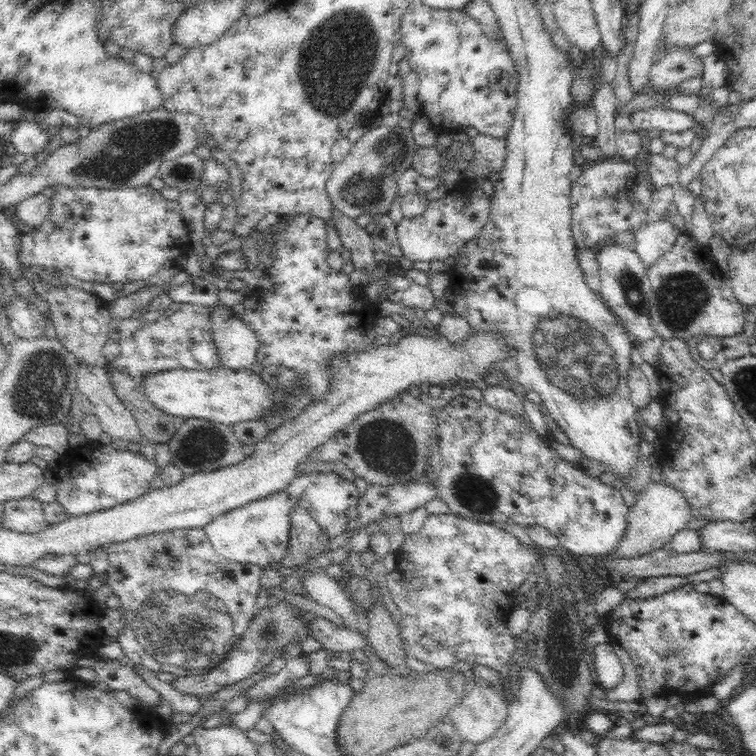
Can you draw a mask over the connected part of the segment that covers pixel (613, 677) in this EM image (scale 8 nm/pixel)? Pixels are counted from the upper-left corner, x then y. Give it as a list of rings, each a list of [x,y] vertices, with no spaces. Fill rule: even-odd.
[[[611,643],[598,644],[593,650],[595,657],[591,659],[593,675],[599,685],[607,690],[616,688],[624,678],[624,668],[611,645]]]

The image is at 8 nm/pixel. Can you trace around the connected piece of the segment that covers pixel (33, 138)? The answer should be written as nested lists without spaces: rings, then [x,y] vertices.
[[[35,120],[17,121],[11,132],[11,141],[18,153],[30,158],[46,147],[47,129],[42,128]]]

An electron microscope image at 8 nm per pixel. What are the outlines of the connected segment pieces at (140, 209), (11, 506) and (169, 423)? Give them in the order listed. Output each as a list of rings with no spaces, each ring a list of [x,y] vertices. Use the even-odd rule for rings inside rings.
[[[150,184],[118,189],[54,185],[53,189],[55,193],[50,198],[51,207],[46,220],[33,231],[20,235],[18,258],[23,266],[42,266],[48,273],[57,270],[78,280],[126,284],[136,280],[146,281],[160,272],[167,262],[176,263],[191,245],[179,200],[166,199],[159,190],[152,189]]]
[[[32,496],[7,501],[4,505],[3,526],[20,533],[42,532],[48,524],[43,514],[41,502]]]
[[[113,364],[110,369],[108,366],[108,374],[114,393],[133,415],[141,436],[154,446],[159,443],[168,444],[185,420],[156,409],[148,401],[141,379],[118,371]]]

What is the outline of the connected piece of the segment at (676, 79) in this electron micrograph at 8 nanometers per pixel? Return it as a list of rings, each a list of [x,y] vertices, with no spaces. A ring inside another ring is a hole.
[[[691,47],[674,49],[670,52],[660,54],[660,60],[656,61],[649,72],[649,82],[655,90],[666,90],[666,88],[673,87],[683,80],[702,75],[703,60],[691,52]]]

